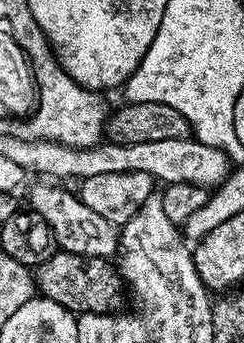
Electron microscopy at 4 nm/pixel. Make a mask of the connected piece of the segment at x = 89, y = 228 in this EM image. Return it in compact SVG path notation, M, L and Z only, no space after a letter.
M46 184L50 185L38 185L31 191L29 208L33 212L44 215L44 219L56 235L59 250L63 253L75 253L89 257L113 258L120 249L119 226L104 219L104 215L96 215L96 211L92 211L92 207L85 205L81 196L74 194L73 197L68 190L61 189L63 187L61 184Z

